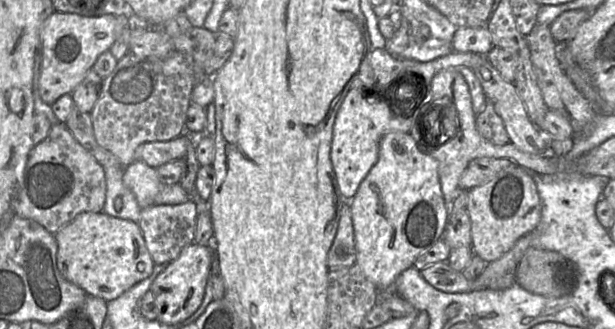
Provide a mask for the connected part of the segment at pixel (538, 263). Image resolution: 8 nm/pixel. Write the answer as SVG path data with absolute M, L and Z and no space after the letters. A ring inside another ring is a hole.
M530 248L520 260L515 278L530 293L558 298L576 289L579 271L572 261L555 251Z

